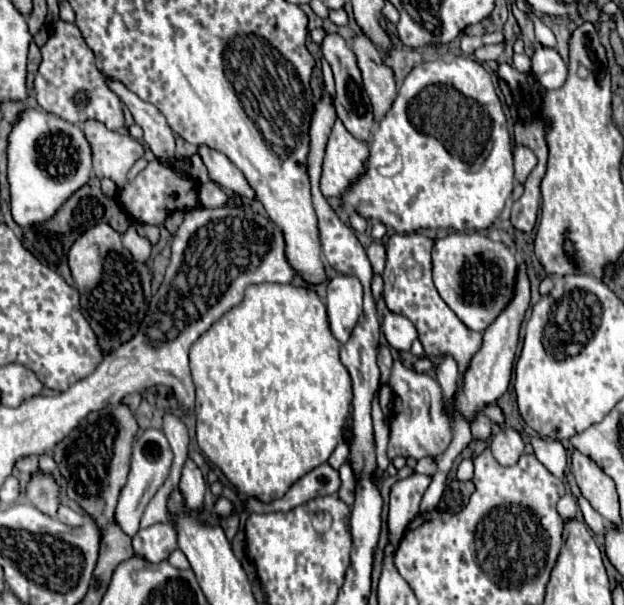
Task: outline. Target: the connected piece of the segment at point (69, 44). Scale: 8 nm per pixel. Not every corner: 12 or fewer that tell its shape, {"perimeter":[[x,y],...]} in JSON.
{"perimeter":[[58,22],[44,44],[34,90],[66,122],[124,128],[76,24]]}

